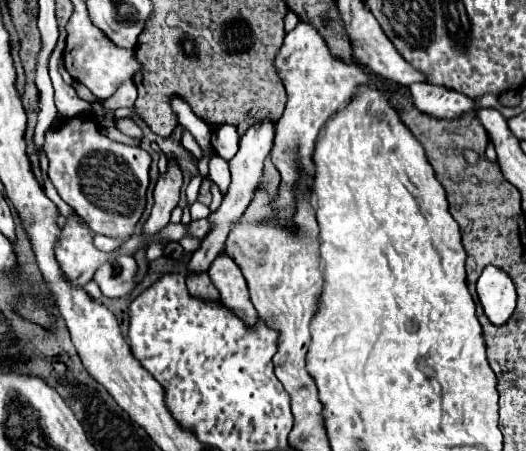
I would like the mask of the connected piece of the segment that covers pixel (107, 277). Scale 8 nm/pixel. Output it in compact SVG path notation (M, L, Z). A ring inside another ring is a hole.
M117 257L101 265L93 279L105 297L125 297L137 287L137 261L133 257Z

